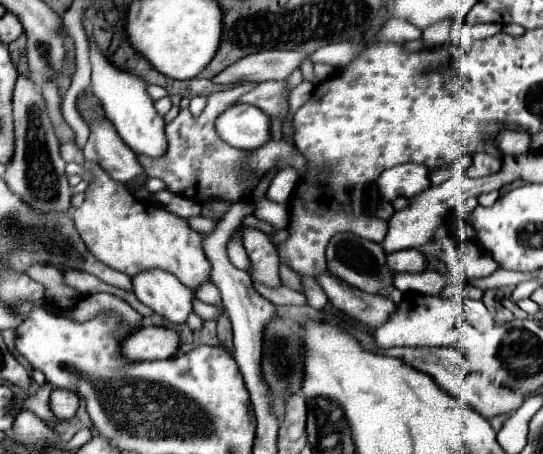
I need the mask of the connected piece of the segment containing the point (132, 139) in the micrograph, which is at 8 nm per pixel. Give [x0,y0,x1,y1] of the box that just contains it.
[89,39,167,157]

